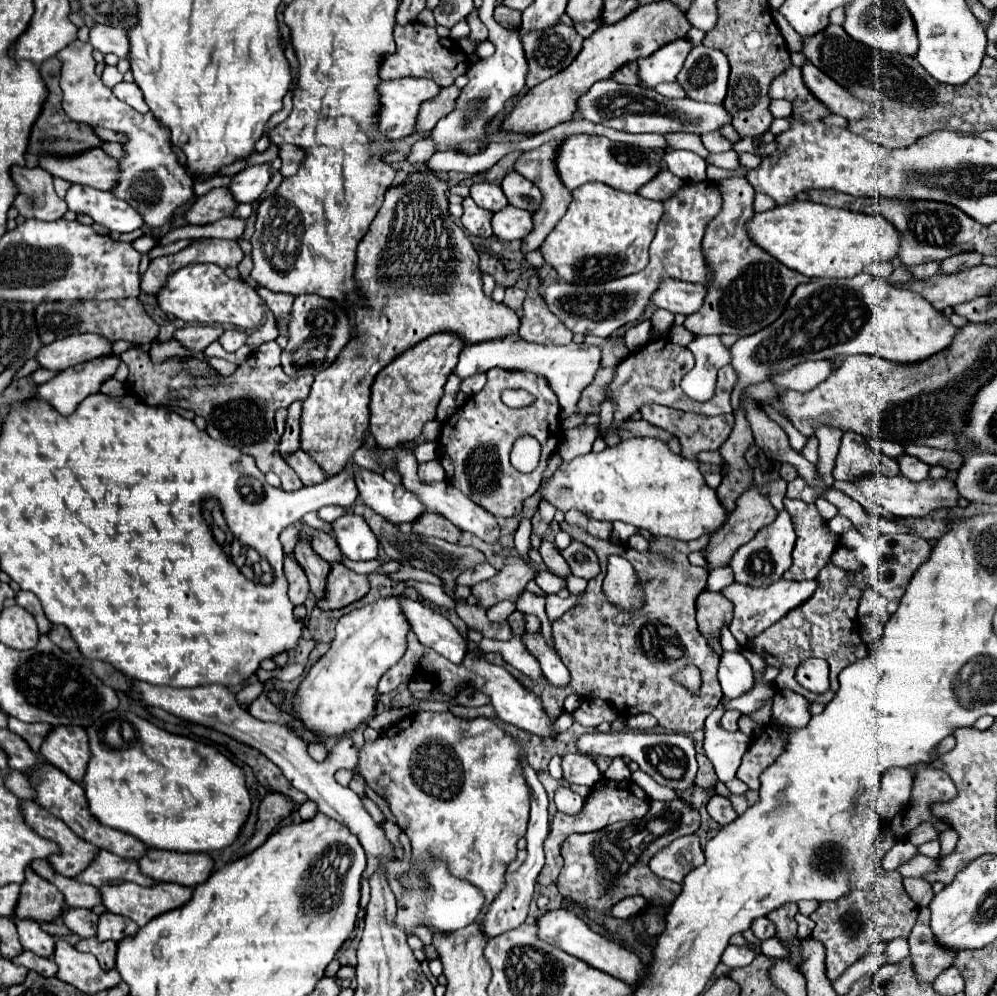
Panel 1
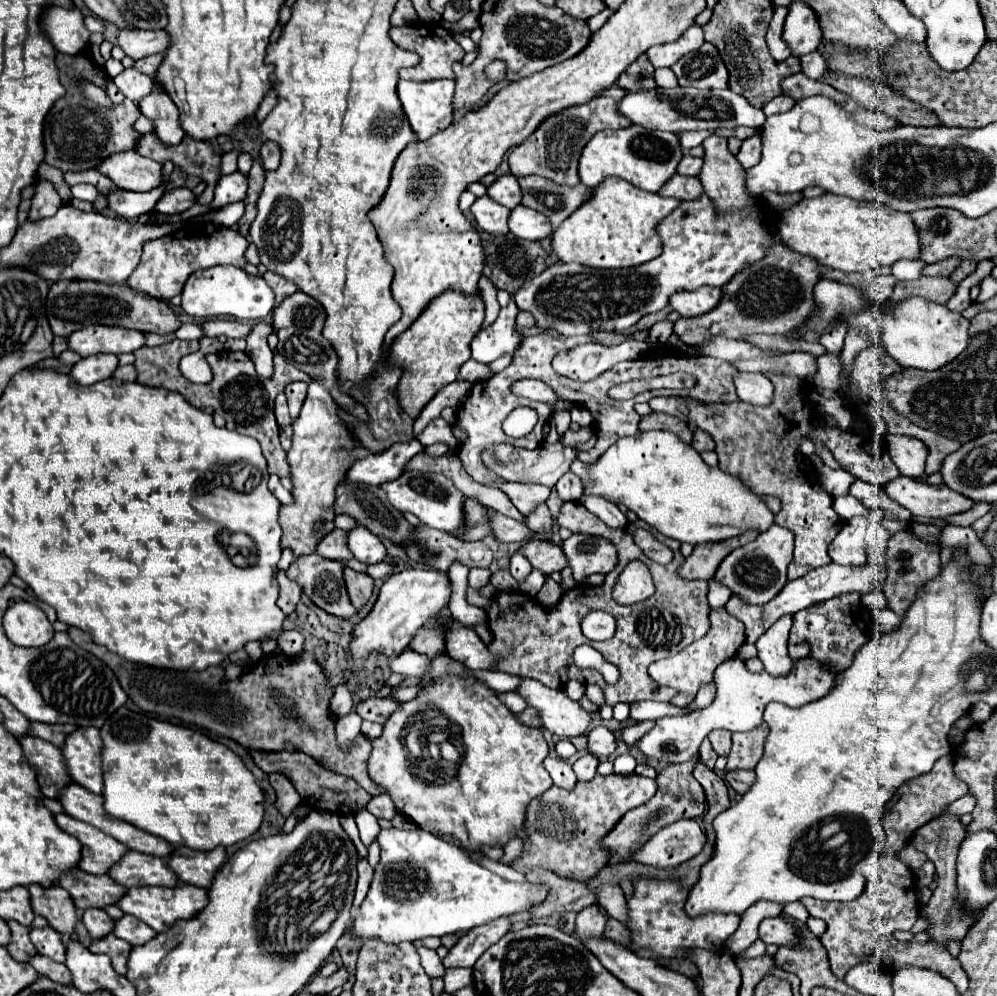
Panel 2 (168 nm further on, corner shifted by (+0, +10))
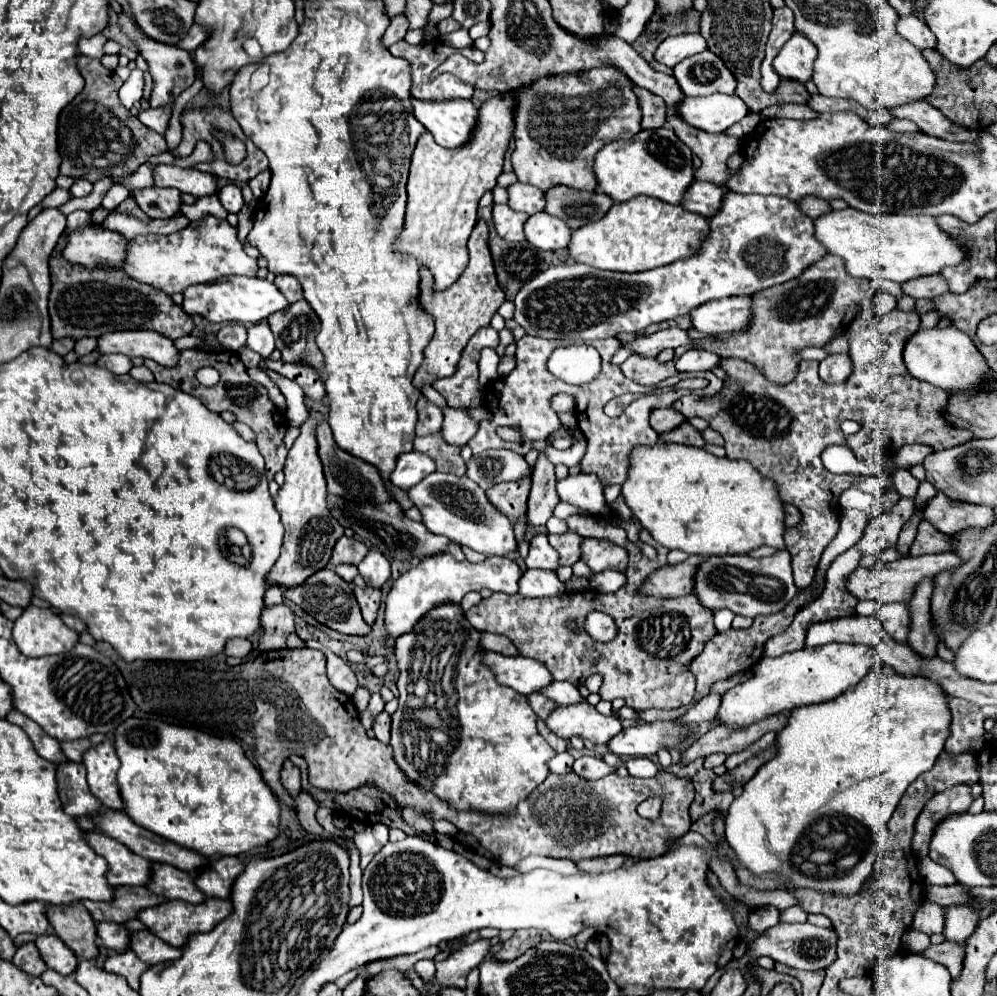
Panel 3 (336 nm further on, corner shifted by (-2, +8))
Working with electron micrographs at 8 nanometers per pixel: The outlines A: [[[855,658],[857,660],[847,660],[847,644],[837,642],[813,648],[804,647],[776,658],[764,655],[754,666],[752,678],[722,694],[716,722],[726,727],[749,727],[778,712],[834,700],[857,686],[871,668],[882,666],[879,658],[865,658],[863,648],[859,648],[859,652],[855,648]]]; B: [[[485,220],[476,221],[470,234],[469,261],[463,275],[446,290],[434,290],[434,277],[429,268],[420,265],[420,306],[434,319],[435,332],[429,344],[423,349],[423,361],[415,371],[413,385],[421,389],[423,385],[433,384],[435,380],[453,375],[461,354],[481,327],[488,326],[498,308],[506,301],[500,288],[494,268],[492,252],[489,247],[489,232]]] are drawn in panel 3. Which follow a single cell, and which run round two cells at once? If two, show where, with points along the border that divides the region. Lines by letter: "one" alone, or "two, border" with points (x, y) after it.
A: one
B: one

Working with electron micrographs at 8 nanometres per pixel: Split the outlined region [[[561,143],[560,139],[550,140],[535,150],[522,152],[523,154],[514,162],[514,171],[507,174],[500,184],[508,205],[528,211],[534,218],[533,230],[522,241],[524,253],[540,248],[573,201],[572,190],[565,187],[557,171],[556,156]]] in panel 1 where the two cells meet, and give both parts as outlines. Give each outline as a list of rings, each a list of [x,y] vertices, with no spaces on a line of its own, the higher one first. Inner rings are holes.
[[[560,139],[545,142],[535,150],[522,152],[523,154],[514,162],[514,171],[519,172],[526,180],[539,187],[543,194],[542,207],[539,207],[539,211],[532,215],[534,218],[533,230],[522,241],[522,251],[524,253],[540,248],[541,244],[547,239],[547,236],[555,229],[556,224],[559,223],[559,220],[567,212],[570,202],[573,201],[572,190],[568,190],[565,187],[557,171],[556,156],[561,143],[562,140]]]
[[[511,171],[500,184],[508,205],[528,211],[531,215],[542,207],[543,194],[539,187],[526,180],[519,172]]]

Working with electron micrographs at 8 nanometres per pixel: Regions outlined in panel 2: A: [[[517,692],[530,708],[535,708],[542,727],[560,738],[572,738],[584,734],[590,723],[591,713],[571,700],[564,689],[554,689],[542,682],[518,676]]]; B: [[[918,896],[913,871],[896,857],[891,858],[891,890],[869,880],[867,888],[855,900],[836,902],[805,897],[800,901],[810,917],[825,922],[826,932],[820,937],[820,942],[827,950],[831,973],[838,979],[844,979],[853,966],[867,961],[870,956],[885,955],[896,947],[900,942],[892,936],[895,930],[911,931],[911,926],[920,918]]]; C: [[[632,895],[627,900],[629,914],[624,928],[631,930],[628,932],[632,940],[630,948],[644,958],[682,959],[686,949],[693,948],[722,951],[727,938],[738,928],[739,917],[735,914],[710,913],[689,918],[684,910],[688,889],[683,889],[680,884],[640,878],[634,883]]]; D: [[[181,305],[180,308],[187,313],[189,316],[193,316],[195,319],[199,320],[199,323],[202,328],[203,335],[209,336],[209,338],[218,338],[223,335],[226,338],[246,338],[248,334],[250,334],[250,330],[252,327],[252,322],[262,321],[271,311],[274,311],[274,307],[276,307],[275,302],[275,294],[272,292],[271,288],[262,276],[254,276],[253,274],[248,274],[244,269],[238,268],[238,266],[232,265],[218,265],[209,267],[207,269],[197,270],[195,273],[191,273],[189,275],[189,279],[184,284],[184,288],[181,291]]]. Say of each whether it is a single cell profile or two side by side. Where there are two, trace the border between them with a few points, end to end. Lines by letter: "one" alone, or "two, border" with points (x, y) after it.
A: one
B: one
C: one
D: two, border (199, 320), (213, 317), (233, 317), (251, 322)

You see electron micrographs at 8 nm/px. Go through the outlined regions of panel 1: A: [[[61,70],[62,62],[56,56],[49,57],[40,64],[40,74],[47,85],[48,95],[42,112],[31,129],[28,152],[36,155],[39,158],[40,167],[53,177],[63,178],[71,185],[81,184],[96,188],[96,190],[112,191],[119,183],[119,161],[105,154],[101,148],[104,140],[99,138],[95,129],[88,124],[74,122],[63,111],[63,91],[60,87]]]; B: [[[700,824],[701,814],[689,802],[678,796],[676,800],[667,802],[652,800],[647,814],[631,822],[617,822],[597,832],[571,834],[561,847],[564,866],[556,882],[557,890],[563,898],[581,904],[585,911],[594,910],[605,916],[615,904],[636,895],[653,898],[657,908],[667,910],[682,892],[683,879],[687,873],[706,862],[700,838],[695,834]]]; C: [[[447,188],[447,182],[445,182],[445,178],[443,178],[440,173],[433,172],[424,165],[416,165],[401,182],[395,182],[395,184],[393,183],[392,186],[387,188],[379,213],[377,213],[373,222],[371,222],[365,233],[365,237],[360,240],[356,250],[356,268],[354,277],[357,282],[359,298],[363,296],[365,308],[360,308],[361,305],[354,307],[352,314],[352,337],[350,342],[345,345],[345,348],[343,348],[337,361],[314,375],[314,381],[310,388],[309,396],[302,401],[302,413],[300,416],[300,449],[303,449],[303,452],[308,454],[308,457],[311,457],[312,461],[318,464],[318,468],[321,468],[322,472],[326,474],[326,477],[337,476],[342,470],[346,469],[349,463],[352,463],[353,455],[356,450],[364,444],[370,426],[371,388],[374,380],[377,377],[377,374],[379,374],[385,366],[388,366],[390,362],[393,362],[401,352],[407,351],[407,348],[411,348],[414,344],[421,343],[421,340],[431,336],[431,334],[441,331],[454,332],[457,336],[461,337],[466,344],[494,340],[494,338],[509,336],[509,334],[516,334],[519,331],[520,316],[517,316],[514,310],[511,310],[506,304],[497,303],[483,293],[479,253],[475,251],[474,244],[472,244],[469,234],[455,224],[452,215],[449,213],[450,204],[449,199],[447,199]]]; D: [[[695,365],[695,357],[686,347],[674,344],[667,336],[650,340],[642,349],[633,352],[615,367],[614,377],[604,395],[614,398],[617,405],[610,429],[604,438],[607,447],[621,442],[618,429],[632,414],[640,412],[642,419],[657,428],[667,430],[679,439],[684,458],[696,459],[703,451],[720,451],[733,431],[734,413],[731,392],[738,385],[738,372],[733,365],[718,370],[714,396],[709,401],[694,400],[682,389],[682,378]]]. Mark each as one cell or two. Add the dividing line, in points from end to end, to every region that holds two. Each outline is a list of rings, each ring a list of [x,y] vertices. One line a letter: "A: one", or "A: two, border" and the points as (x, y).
A: two, border (100, 148), (92, 148), (81, 154), (69, 157), (48, 154), (41, 154), (38, 157)
B: two, border (694, 833), (680, 835), (673, 839), (647, 863), (649, 868), (659, 877), (681, 885)
C: one
D: two, border (640, 411), (646, 404), (655, 403), (703, 415), (732, 413)

